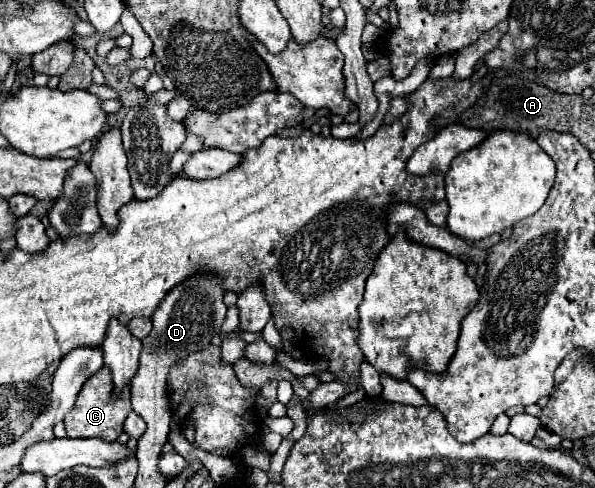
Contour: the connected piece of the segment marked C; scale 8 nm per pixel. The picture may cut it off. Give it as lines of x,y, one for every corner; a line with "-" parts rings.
102,367
98,373
94,373
94,377
90,377
90,381
86,381
82,391
78,393
74,409
64,417
66,437
72,437
72,439
98,437
104,441
116,441
120,437
120,433
124,431
122,429
124,419
132,411
132,405
130,405
128,389
126,389
126,397
118,397
118,401
110,401
112,387
114,387
114,383
110,381
110,369
106,369
106,367

